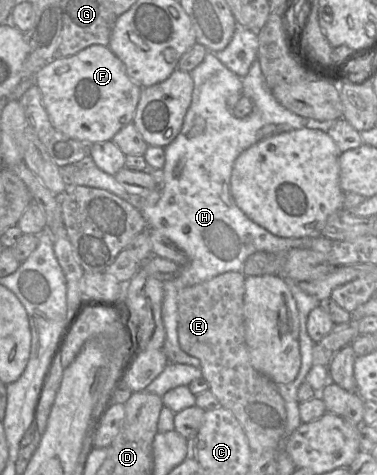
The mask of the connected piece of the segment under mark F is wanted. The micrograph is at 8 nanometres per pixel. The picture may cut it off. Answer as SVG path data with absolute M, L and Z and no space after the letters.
M91 45L69 57L55 57L37 71L35 80L53 127L83 143L111 141L119 130L132 123L141 92L141 87L128 77L122 61L102 45Z

